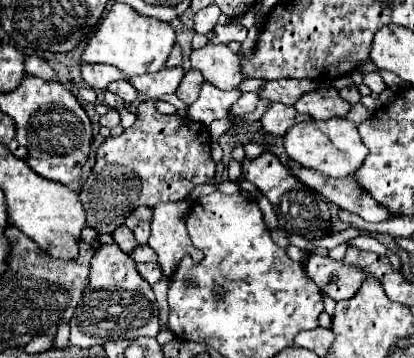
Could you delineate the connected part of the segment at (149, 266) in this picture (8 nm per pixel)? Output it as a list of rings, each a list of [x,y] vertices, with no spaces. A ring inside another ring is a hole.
[[[138,263],[136,265],[140,277],[144,277],[150,285],[154,285],[156,281],[162,279],[162,267],[158,263]]]

